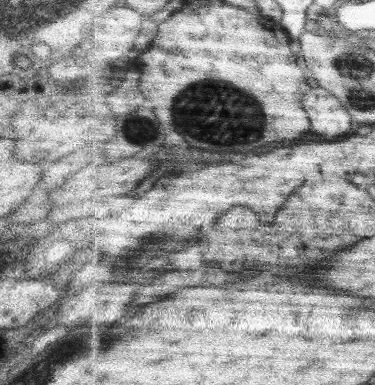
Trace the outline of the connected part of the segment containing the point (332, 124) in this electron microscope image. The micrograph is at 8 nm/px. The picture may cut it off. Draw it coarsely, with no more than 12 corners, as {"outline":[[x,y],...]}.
{"outline":[[312,89],[304,105],[314,131],[328,139],[352,129],[352,115],[328,89]]}

